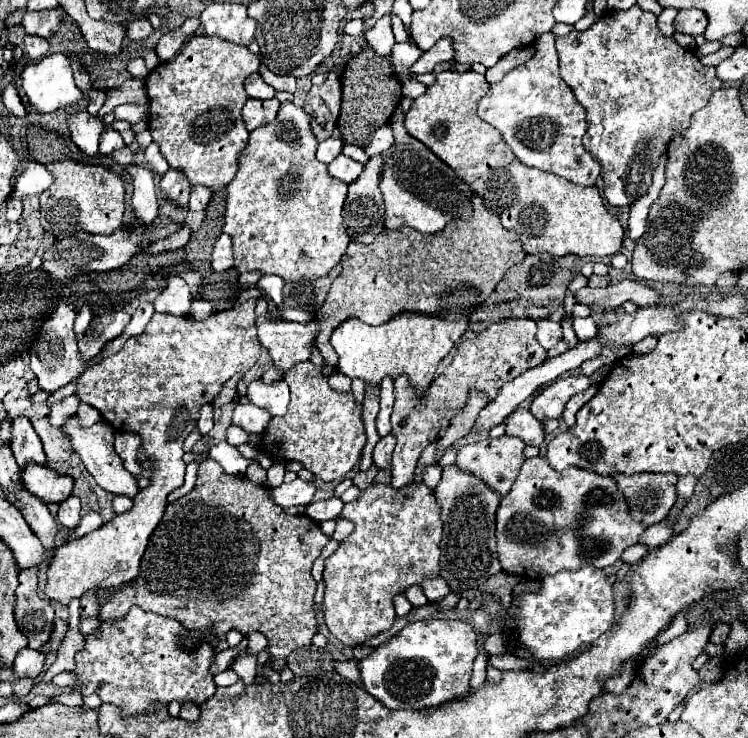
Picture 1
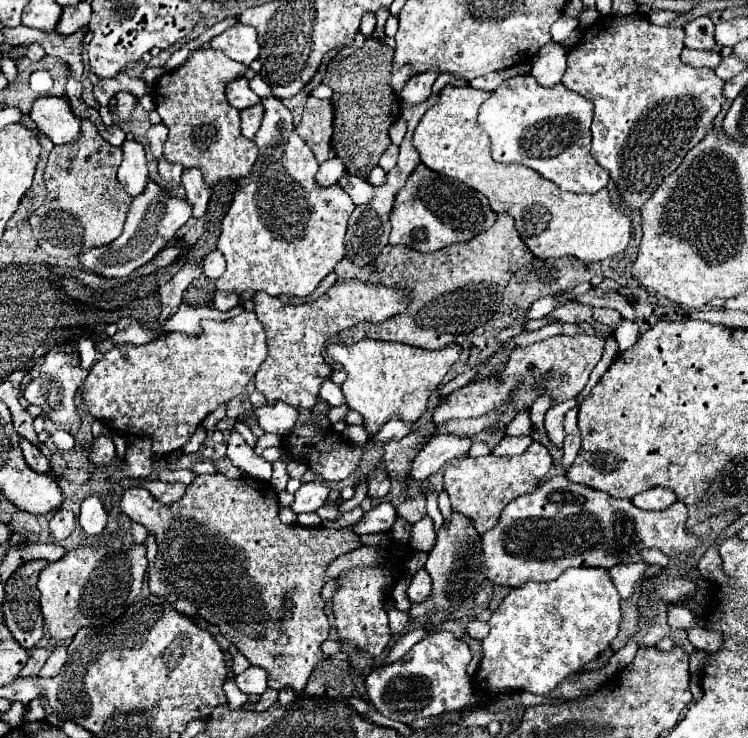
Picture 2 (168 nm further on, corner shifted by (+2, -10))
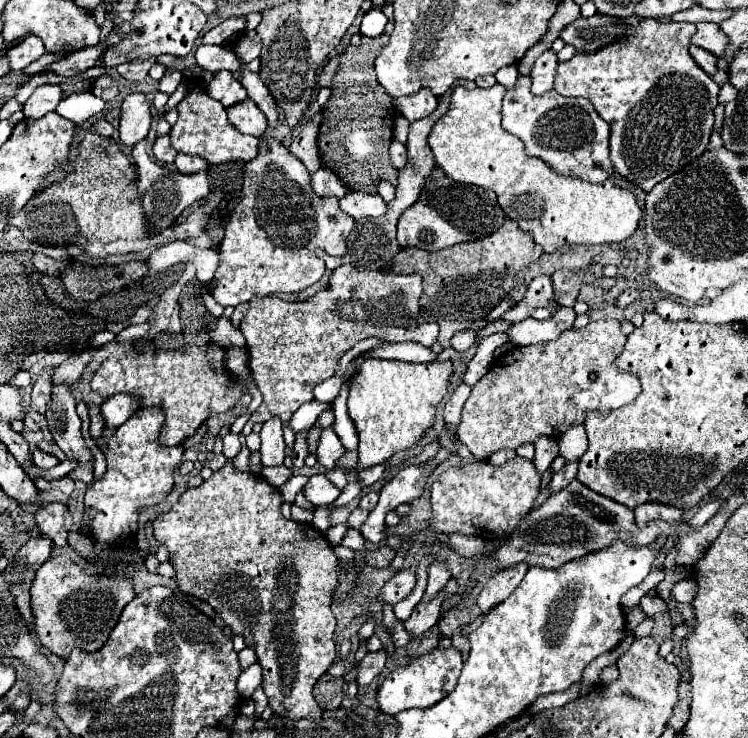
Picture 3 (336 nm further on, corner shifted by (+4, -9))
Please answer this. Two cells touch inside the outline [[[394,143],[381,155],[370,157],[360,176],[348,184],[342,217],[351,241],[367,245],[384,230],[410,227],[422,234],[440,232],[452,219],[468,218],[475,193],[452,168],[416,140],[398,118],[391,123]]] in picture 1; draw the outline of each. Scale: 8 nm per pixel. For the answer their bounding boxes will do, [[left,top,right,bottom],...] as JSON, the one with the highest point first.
[[379,118,475,234],[342,155,385,245]]

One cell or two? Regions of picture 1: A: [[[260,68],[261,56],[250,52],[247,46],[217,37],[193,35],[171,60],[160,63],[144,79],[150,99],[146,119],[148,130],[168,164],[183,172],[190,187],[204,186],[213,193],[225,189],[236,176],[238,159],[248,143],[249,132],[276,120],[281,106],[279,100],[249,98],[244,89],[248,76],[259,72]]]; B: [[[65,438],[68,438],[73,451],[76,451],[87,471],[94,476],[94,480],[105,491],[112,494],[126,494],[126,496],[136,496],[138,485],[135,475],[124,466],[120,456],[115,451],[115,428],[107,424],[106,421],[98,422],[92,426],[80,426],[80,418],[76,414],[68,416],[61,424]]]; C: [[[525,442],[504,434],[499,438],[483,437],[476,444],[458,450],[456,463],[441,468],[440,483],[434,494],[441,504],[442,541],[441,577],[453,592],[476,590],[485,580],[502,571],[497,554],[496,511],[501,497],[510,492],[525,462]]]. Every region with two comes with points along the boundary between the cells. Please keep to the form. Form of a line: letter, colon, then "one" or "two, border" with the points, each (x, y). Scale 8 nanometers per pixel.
A: two, border (249, 98), (243, 104), (241, 110), (241, 117), (248, 133)
B: one
C: two, border (457, 463), (459, 467), (482, 479), (497, 491), (500, 497)

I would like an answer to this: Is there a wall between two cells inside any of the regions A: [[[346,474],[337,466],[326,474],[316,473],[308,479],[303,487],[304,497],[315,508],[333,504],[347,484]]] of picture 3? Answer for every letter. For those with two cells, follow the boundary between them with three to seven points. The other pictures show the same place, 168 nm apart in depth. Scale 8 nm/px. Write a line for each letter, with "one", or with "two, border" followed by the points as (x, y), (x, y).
A: two, border (325, 474), (332, 483), (341, 491)

